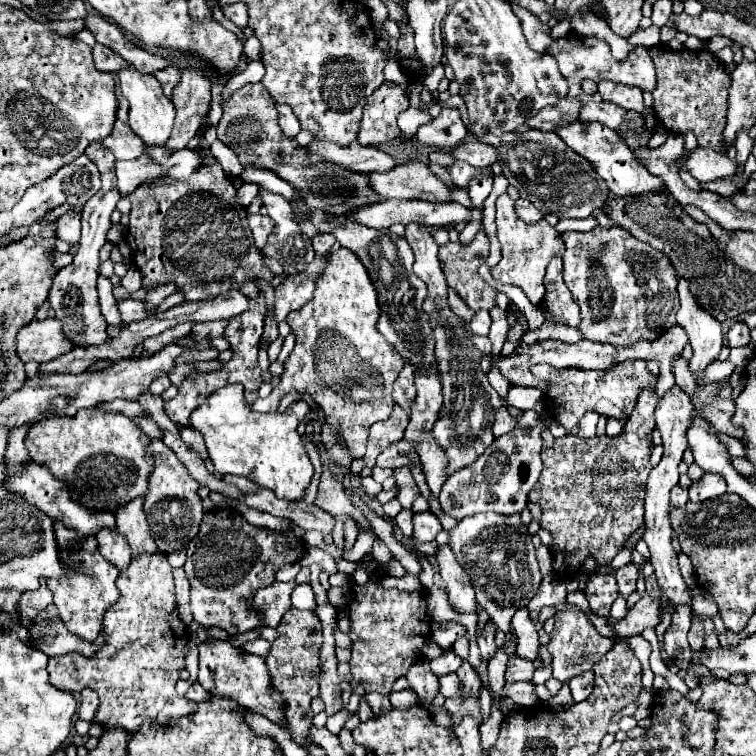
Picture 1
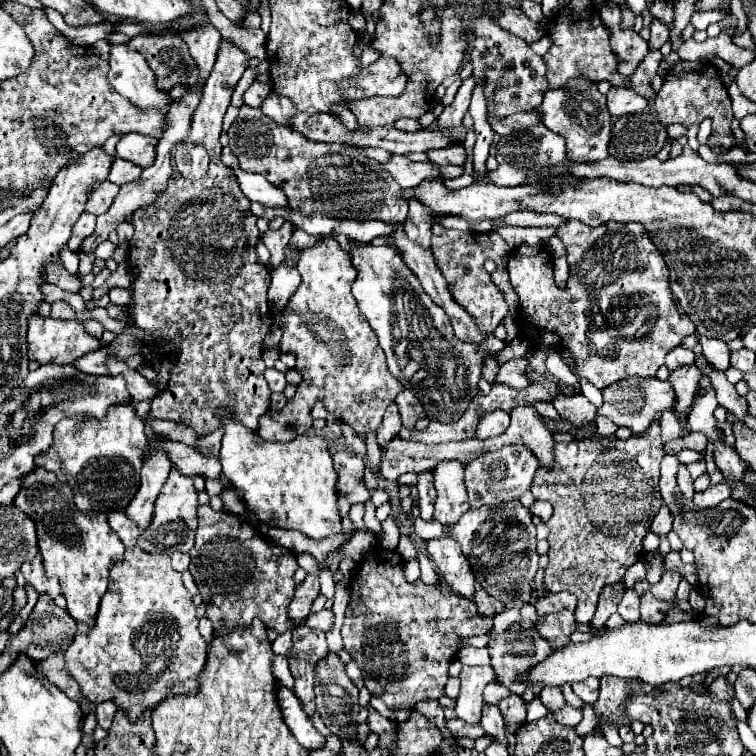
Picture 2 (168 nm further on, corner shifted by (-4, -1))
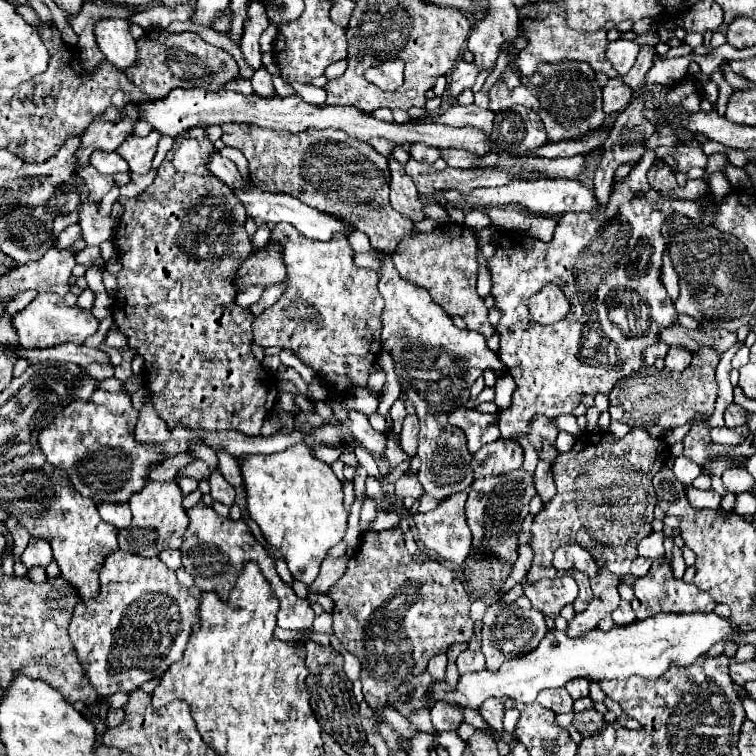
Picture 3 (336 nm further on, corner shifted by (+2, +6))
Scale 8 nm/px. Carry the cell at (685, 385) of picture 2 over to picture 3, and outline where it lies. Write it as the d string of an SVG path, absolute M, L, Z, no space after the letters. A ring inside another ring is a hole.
M671 346L669 348L669 354L665 356L665 364L669 370L679 370L683 372L689 364L691 364L691 352L689 350L683 350L681 346Z

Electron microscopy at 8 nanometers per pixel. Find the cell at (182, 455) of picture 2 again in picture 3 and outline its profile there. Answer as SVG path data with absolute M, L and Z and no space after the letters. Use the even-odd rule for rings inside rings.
M185 452L185 454L181 454L181 456L167 458L165 462L161 462L159 466L155 466L155 468L151 470L149 480L163 480L163 482L165 482L165 480L173 480L175 474L177 474L183 466L187 466L191 460L195 460L193 452Z

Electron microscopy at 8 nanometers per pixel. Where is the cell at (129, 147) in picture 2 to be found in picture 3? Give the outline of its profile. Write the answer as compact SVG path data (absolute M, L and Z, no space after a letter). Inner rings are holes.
M151 132L145 138L139 136L129 136L119 148L117 152L127 160L129 170L135 174L145 174L151 170L151 160L157 152L157 142L159 142L161 134Z

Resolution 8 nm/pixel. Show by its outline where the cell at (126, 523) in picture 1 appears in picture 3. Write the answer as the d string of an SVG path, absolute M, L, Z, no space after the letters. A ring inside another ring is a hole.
M145 402L139 412L139 420L135 426L135 438L143 444L159 444L171 438L167 424L159 418L151 402Z

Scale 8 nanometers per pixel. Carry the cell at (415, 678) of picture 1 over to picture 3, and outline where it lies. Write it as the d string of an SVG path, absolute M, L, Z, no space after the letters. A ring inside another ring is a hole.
M463 708L461 712L465 714L465 722L467 722L467 724L472 725L474 728L479 728L483 730L487 729L486 723L483 718L481 718L478 711L467 710L467 708Z

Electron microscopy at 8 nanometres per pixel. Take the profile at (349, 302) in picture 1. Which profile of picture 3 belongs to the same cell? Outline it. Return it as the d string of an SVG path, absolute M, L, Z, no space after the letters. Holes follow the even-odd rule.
M277 224L271 230L271 244L279 244L283 248L283 262L287 266L285 292L279 302L267 308L261 316L255 318L253 334L259 346L279 346L293 350L307 366L311 366L325 380L325 386L335 392L347 392L351 388L367 388L369 368L375 364L381 352L381 314L383 314L383 298L377 290L377 272L371 268L359 268L353 262L353 250L347 242L347 236L335 234L329 242L319 242L311 238L303 238L293 226Z

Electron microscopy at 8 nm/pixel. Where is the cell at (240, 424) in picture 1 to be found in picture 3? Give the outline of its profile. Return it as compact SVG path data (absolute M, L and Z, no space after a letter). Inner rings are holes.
M305 444L277 454L245 456L241 474L247 484L247 508L265 540L285 556L291 576L307 588L319 576L321 562L337 546L347 530L343 486L331 466L311 456Z

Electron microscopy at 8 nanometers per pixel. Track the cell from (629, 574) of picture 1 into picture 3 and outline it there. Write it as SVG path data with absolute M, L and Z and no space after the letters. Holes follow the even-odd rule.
M621 602L619 608L611 614L611 618L613 618L615 626L629 626L631 622L635 622L635 614L633 614L629 602Z

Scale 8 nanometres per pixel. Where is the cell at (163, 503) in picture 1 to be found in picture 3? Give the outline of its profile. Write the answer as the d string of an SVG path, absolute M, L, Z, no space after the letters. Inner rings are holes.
M175 480L171 482L147 482L139 494L133 494L129 500L133 522L127 530L119 530L119 548L123 552L139 554L139 556L159 556L165 548L181 548L183 534L189 526L187 510L183 510L183 496Z

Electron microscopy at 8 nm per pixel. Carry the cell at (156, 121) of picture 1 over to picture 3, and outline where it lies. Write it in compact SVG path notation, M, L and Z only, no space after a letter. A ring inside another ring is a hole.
M101 18L95 24L95 40L101 52L119 70L127 70L137 60L137 46L129 26L131 24L121 18Z

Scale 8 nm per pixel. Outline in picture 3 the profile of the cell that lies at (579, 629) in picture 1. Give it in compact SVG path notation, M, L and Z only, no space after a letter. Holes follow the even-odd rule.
M571 576L543 578L535 584L523 584L523 592L533 604L533 608L541 610L549 618L557 618L559 610L565 604L573 604L577 598L577 582Z

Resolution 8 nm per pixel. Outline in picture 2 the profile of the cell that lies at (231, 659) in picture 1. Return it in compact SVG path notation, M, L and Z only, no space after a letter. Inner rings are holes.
M277 683L277 701L283 713L283 721L295 735L295 739L305 749L321 749L325 745L325 737L313 727L311 717L303 711L299 699L291 693L291 689L283 687L281 683Z

